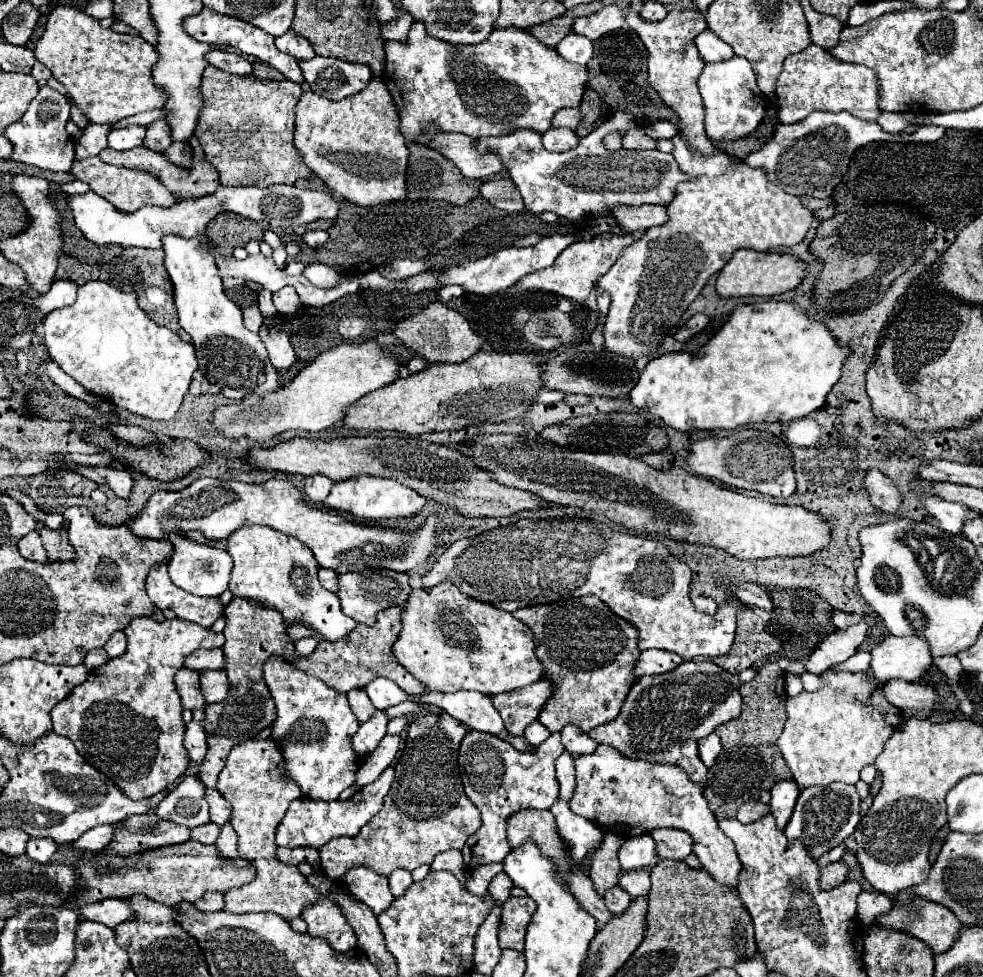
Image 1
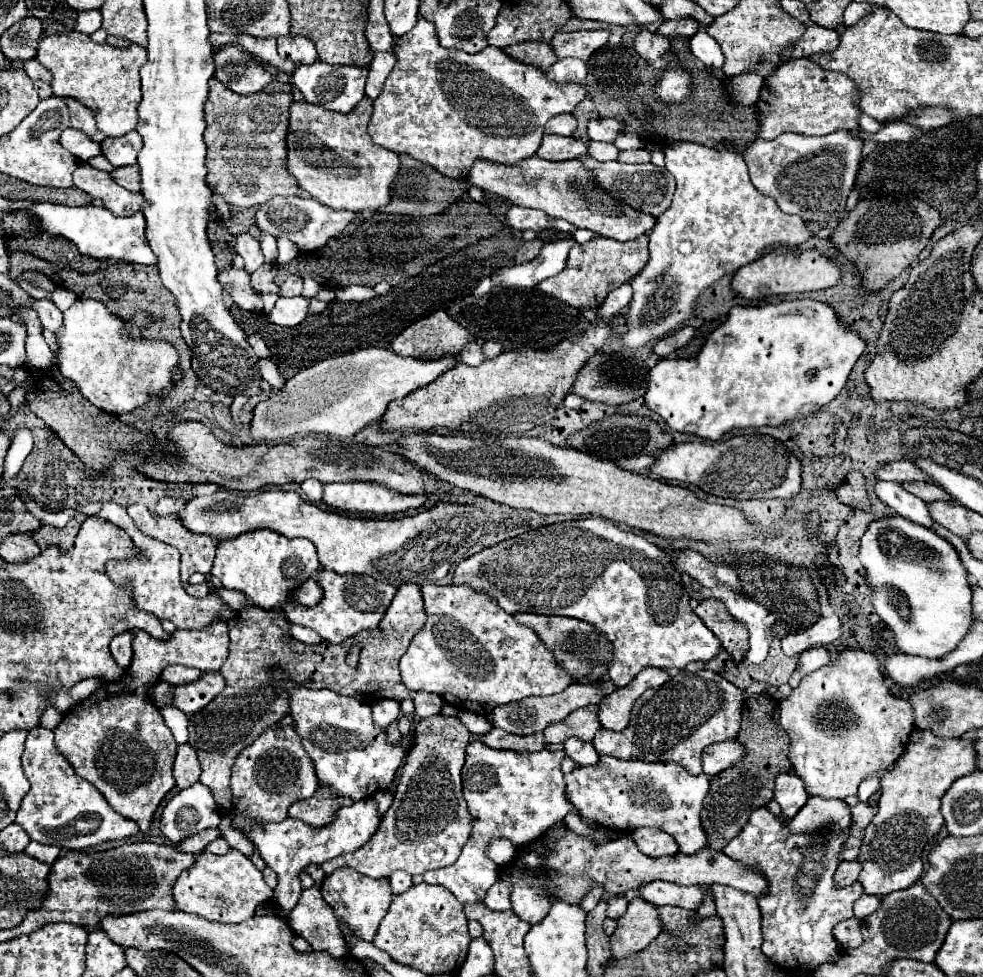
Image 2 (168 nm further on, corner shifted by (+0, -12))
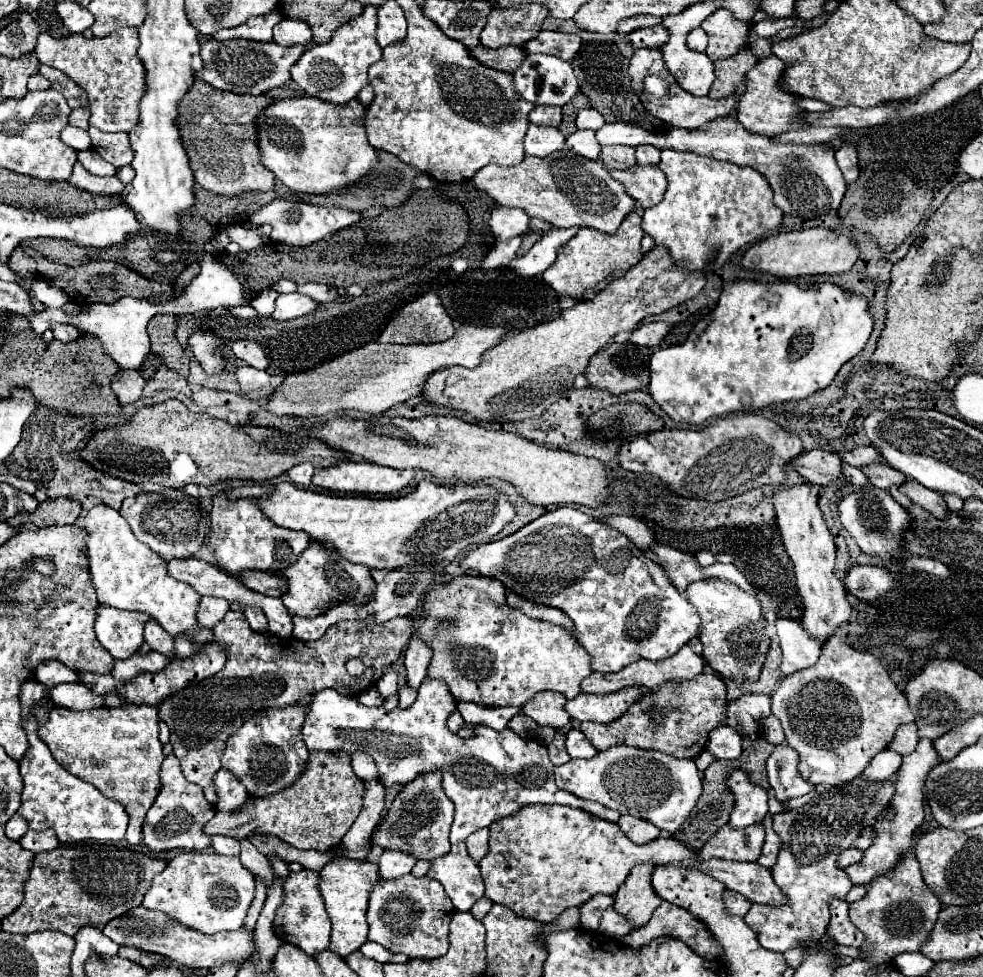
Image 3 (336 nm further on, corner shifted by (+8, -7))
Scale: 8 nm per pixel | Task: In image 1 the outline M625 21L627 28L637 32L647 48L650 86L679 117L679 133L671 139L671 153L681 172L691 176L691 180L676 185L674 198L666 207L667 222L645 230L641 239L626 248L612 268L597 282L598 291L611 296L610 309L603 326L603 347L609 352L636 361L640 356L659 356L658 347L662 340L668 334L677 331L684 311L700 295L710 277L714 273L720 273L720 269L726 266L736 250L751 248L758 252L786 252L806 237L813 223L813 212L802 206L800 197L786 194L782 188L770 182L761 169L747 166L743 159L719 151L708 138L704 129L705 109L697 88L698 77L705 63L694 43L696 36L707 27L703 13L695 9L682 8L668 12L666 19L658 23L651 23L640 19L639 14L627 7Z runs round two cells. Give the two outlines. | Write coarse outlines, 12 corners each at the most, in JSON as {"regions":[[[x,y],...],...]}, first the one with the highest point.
{"regions":[[[627,7],[647,48],[649,84],[701,154],[719,152],[704,129],[697,88],[705,63],[695,9],[651,23]],[[676,133],[667,222],[597,282],[603,347],[659,356],[736,250],[786,252],[813,212]]]}

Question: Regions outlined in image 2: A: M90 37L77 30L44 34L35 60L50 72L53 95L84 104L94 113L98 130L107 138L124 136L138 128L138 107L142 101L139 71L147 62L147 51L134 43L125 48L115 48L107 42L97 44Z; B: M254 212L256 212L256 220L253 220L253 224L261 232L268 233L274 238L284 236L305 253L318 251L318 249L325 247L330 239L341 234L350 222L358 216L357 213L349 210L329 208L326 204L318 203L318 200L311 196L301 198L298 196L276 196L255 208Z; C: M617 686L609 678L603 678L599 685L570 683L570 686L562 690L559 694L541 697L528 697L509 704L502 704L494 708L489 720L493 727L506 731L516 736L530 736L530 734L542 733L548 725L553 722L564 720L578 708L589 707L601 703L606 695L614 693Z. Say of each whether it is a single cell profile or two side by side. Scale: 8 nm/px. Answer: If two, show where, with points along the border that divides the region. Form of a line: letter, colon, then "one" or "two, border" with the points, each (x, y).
A: one
B: one
C: one

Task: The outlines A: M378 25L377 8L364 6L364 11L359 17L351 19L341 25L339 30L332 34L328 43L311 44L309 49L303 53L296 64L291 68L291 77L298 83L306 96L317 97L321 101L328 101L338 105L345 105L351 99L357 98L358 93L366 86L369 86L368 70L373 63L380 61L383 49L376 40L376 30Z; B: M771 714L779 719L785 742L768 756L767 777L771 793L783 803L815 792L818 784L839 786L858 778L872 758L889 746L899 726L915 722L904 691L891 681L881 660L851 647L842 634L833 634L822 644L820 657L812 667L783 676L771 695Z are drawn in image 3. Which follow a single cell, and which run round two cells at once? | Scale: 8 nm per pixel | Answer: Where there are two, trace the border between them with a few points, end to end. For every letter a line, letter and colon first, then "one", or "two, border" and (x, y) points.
A: one
B: two, border (784, 743), (797, 753), (797, 770), (814, 786)

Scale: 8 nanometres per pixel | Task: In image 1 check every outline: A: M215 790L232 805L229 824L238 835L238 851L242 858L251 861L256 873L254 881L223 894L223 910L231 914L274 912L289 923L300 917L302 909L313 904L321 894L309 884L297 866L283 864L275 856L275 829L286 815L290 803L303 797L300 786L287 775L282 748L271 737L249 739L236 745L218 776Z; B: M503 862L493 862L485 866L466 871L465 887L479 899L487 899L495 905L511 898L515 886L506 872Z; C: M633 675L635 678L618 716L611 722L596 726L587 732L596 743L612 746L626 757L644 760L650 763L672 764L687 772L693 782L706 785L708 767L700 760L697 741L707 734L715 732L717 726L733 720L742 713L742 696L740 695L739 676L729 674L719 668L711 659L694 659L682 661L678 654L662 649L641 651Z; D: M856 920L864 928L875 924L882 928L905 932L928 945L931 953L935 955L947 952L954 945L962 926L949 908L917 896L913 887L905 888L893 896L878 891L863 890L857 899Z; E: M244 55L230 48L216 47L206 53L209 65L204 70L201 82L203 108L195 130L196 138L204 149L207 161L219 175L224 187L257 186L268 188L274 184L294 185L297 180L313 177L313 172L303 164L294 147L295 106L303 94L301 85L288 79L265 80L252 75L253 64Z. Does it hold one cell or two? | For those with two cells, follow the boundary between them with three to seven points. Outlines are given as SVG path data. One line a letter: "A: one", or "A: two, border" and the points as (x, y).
A: one
B: two, border (502, 872), (500, 871), (488, 886), (490, 896), (500, 903)
C: two, border (682, 662), (663, 673), (646, 674), (635, 679)
D: two, border (892, 896), (889, 910), (880, 914), (873, 921), (874, 923)
E: two, border (209, 65), (211, 64), (228, 73), (251, 75)

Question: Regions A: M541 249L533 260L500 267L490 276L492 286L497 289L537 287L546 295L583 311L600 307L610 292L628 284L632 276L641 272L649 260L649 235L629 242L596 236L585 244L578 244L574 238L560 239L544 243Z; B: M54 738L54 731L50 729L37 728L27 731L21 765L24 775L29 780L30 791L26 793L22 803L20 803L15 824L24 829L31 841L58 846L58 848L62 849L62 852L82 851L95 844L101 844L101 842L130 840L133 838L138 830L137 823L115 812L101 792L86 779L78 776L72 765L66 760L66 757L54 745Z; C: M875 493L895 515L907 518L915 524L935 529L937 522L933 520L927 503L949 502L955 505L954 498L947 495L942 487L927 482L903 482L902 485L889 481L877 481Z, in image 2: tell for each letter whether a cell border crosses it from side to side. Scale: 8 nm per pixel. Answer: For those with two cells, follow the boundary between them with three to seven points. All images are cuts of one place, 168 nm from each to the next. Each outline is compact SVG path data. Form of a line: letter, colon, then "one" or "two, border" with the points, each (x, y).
A: two, border (577, 243), (569, 251), (565, 266), (555, 275), (543, 279), (537, 286)
B: one
C: two, border (901, 486), (914, 494), (927, 502)

